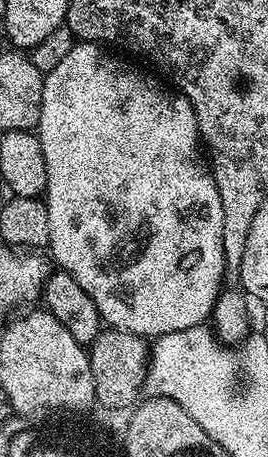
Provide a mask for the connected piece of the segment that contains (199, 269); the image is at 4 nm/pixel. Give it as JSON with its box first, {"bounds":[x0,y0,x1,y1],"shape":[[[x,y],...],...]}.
{"bounds":[37,41,227,339],"shape":[[[79,41],[73,45],[65,59],[62,59],[61,63],[53,67],[43,78],[37,136],[41,143],[41,151],[45,155],[47,172],[45,190],[45,204],[49,215],[47,245],[49,250],[51,249],[50,260],[54,264],[56,261],[59,264],[56,266],[62,272],[73,275],[73,279],[81,283],[85,295],[89,295],[89,299],[97,303],[97,311],[110,328],[129,331],[144,339],[154,339],[166,333],[204,324],[215,310],[217,299],[225,288],[223,277],[225,278],[227,273],[225,247],[221,241],[222,228],[225,227],[225,211],[221,211],[221,195],[217,195],[217,183],[211,174],[210,164],[201,152],[197,115],[187,98],[178,91],[172,91],[166,84],[163,86],[157,78],[150,77],[149,74],[142,73],[141,70],[134,69],[133,66],[126,65],[125,62],[118,61],[107,53],[110,52],[96,42]]]}

